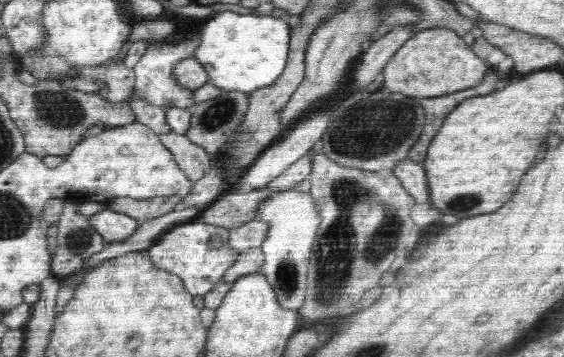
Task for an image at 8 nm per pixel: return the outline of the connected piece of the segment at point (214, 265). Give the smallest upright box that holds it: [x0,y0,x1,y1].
[146,219,238,295]

